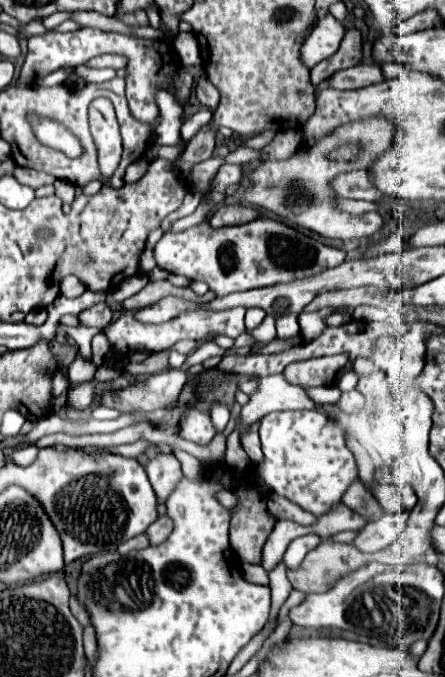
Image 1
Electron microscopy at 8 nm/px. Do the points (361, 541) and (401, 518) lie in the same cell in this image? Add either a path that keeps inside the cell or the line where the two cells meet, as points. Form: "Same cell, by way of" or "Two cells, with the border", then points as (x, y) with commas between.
Same cell, by way of (379, 542), (395, 530)

